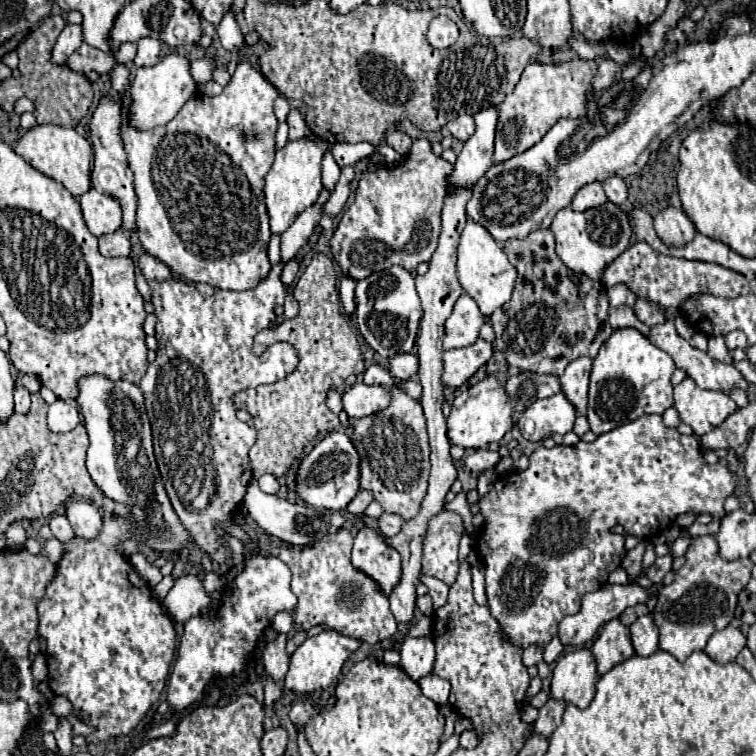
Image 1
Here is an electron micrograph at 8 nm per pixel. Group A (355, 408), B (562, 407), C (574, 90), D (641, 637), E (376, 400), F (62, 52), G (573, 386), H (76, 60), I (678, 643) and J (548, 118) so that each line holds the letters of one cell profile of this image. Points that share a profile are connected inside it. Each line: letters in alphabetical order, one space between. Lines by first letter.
A E
B
C J
D
F
G
H
I

